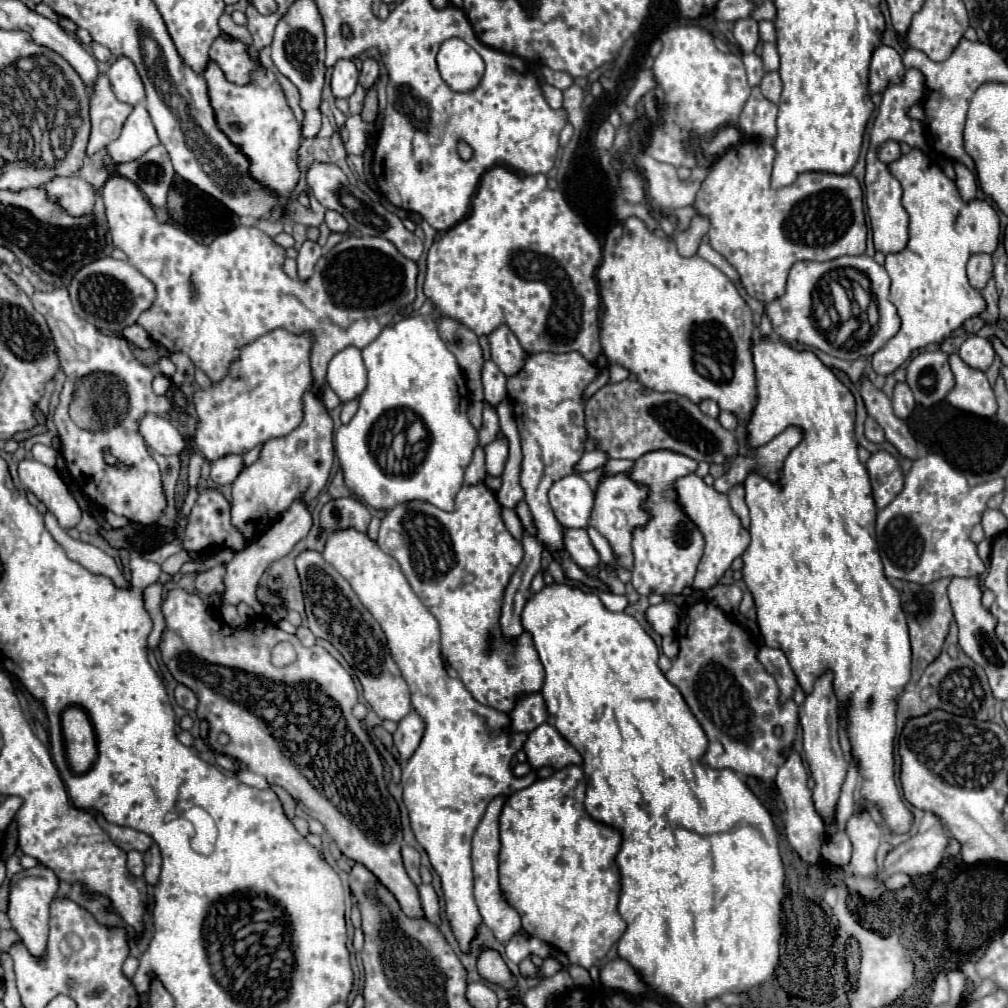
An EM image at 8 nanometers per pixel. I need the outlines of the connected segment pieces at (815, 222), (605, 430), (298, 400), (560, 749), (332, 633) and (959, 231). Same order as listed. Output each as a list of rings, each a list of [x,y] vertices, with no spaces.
[[[746,141],[728,149],[712,165],[694,201],[696,213],[710,219],[710,245],[736,267],[746,293],[764,303],[786,293],[788,271],[796,261],[832,261],[842,255],[862,255],[866,249],[866,219],[858,179],[852,175],[802,173],[792,185],[772,189],[770,171],[774,155],[774,147],[760,141]]]
[[[614,383],[604,385],[592,399],[584,405],[586,413],[586,433],[588,437],[598,441],[600,451],[608,455],[608,459],[638,459],[648,451],[656,449],[670,449],[682,455],[688,455],[696,461],[708,461],[708,463],[722,463],[726,457],[734,457],[738,453],[738,443],[730,431],[726,431],[718,419],[708,417],[700,411],[696,403],[692,403],[686,397],[680,397],[676,393],[654,393],[642,383]]]
[[[274,329],[240,349],[240,357],[220,383],[196,393],[198,425],[194,445],[206,461],[226,455],[244,455],[250,449],[278,437],[286,437],[302,421],[302,395],[312,387],[310,335],[292,335]]]
[[[542,723],[540,727],[528,733],[524,751],[528,755],[528,763],[534,769],[562,769],[566,765],[582,765],[580,753],[550,723]]]
[[[302,551],[296,559],[296,569],[302,579],[310,631],[320,639],[330,641],[344,655],[344,659],[360,679],[364,699],[370,703],[374,713],[380,719],[398,723],[402,717],[406,717],[406,713],[412,711],[410,691],[388,651],[386,635],[380,629],[378,621],[360,603],[350,583],[330,563],[326,563],[318,551]]]
[[[912,149],[908,155],[902,155],[898,161],[890,163],[892,175],[902,185],[902,207],[906,209],[908,221],[908,243],[904,251],[886,255],[884,269],[888,271],[892,285],[890,285],[890,301],[898,309],[900,317],[900,331],[872,357],[872,367],[878,375],[894,373],[902,363],[906,363],[916,349],[924,349],[930,343],[942,343],[952,331],[962,327],[964,321],[980,315],[986,311],[986,301],[978,289],[968,283],[966,277],[966,263],[970,255],[976,253],[994,253],[1000,239],[1000,219],[998,213],[986,201],[962,201],[958,195],[956,183],[950,181],[944,171],[930,161],[930,157],[920,151]]]

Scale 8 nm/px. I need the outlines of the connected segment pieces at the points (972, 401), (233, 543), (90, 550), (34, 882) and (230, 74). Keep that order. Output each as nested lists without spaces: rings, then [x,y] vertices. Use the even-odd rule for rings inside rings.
[[[956,353],[950,355],[950,367],[956,377],[956,387],[948,393],[948,403],[956,409],[980,417],[994,417],[998,411],[998,403],[984,371],[970,369]]]
[[[200,489],[200,497],[192,507],[182,541],[186,551],[202,551],[206,547],[232,547],[242,551],[244,537],[230,523],[230,503],[216,489]]]
[[[50,511],[44,513],[44,523],[46,523],[46,529],[50,531],[50,535],[56,539],[56,543],[66,551],[66,555],[68,555],[72,561],[80,563],[82,567],[86,567],[86,569],[88,569],[90,573],[94,573],[94,575],[104,575],[104,577],[112,579],[112,583],[114,583],[116,587],[120,587],[120,589],[130,589],[130,583],[124,579],[122,571],[118,569],[116,561],[114,561],[110,555],[106,555],[104,551],[100,551],[98,547],[94,547],[94,545],[90,545],[90,543],[84,543],[84,541],[80,541],[80,539],[72,539],[72,537],[58,525],[56,517],[54,517]]]
[[[36,865],[34,869],[24,871],[22,877],[16,881],[10,881],[8,885],[8,919],[12,927],[18,931],[24,945],[30,949],[32,955],[40,957],[46,951],[46,939],[48,939],[48,907],[56,895],[58,889],[58,877],[54,871]]]
[[[218,37],[210,47],[210,61],[214,61],[224,77],[238,85],[248,85],[256,69],[262,67],[260,61],[252,59],[248,45],[236,37]]]

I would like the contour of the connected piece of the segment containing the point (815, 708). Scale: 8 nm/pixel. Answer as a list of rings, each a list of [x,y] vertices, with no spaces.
[[[826,671],[816,681],[814,691],[800,705],[800,725],[802,725],[802,731],[804,731],[806,763],[808,763],[812,779],[816,781],[816,785],[812,789],[814,807],[820,813],[822,821],[828,823],[836,817],[840,789],[842,789],[842,783],[844,783],[846,771],[848,771],[848,763],[842,755],[840,741],[838,741],[838,699],[832,691],[832,673],[830,671]]]

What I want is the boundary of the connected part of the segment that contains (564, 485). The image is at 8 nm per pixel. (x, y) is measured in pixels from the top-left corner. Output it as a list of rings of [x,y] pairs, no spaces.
[[[578,473],[556,481],[548,491],[548,499],[556,519],[566,529],[580,529],[588,525],[594,507],[594,493]]]

